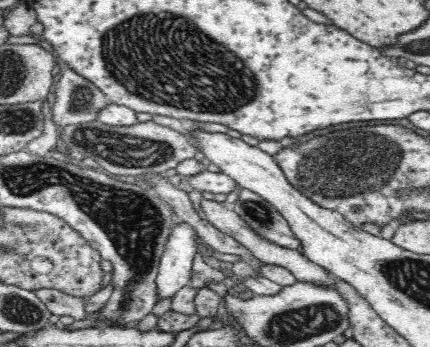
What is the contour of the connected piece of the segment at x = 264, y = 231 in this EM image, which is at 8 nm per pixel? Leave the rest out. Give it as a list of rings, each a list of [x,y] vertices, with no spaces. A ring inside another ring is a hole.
[[[244,188],[237,195],[234,212],[251,231],[277,247],[293,251],[302,249],[302,241],[295,236],[288,221],[271,202]]]

